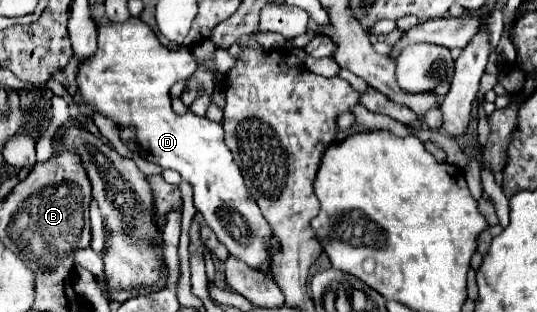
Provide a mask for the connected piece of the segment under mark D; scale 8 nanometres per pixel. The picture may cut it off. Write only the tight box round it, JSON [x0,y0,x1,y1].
[80,17,272,269]

